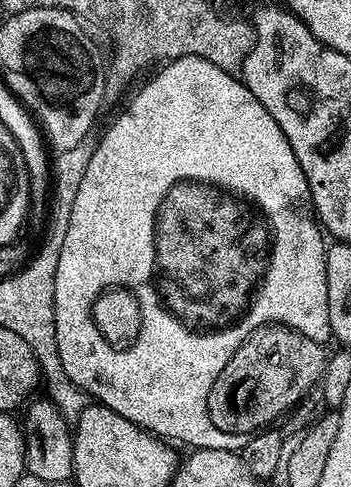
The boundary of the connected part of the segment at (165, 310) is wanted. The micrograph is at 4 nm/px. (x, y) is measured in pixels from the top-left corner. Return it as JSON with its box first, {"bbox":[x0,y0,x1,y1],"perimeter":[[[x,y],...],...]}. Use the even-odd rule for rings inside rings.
{"bbox":[54,55,331,452],"perimeter":[[[193,55],[165,62],[160,69],[129,101],[128,108],[109,125],[100,144],[92,147],[90,165],[86,165],[86,177],[82,177],[82,186],[78,188],[78,198],[74,201],[74,213],[70,213],[66,241],[62,241],[62,257],[58,257],[58,273],[54,281],[54,321],[58,353],[62,357],[62,369],[66,369],[66,377],[70,377],[74,385],[78,385],[103,407],[114,409],[114,413],[122,413],[122,417],[134,421],[134,425],[151,431],[165,441],[177,439],[178,442],[185,443],[188,449],[235,452],[243,448],[245,436],[222,433],[222,429],[214,425],[208,412],[210,400],[216,390],[218,373],[226,369],[226,361],[234,357],[238,345],[246,341],[248,334],[266,323],[283,323],[303,335],[331,336],[326,301],[325,236],[316,220],[316,209],[312,205],[306,173],[302,173],[302,165],[298,165],[298,157],[294,157],[294,149],[290,149],[286,133],[278,129],[278,121],[274,121],[270,113],[266,113],[262,101],[258,101],[258,97],[250,93],[248,86],[233,72],[218,69],[218,65]],[[128,283],[133,283],[136,291],[140,291],[140,299],[144,299],[144,315],[148,315],[144,323],[148,323],[148,327],[144,327],[144,335],[140,335],[140,347],[136,347],[132,355],[116,355],[116,351],[108,351],[108,347],[100,343],[100,335],[92,331],[92,323],[88,323],[88,303],[92,303],[92,295],[96,295],[96,291]]]}

